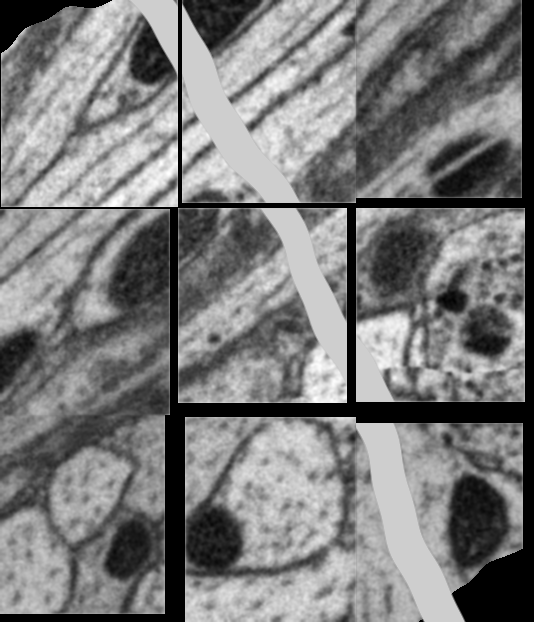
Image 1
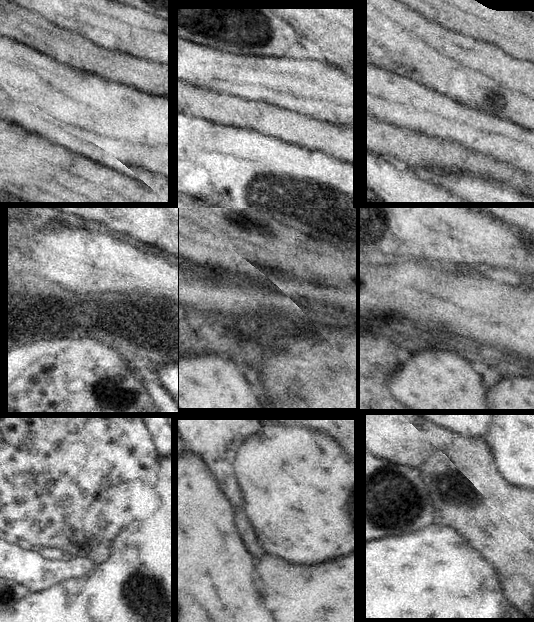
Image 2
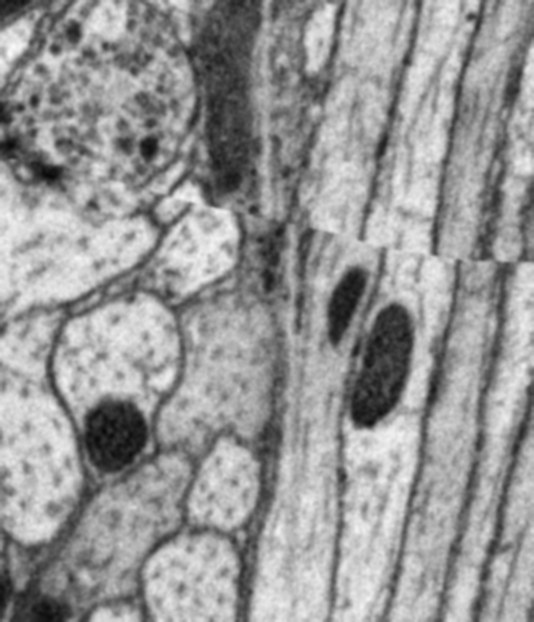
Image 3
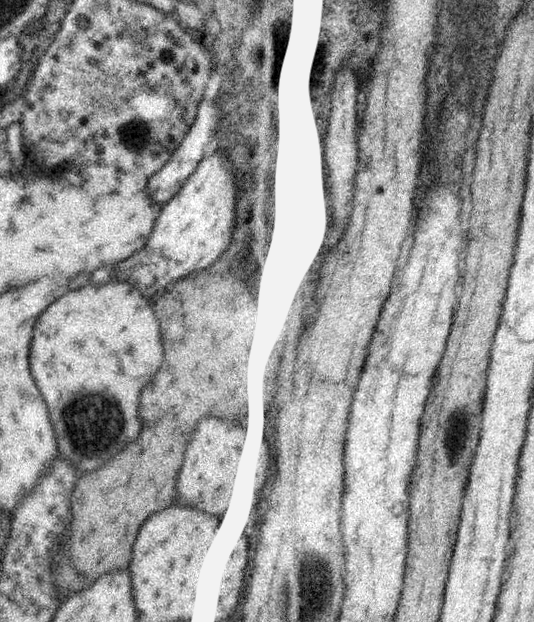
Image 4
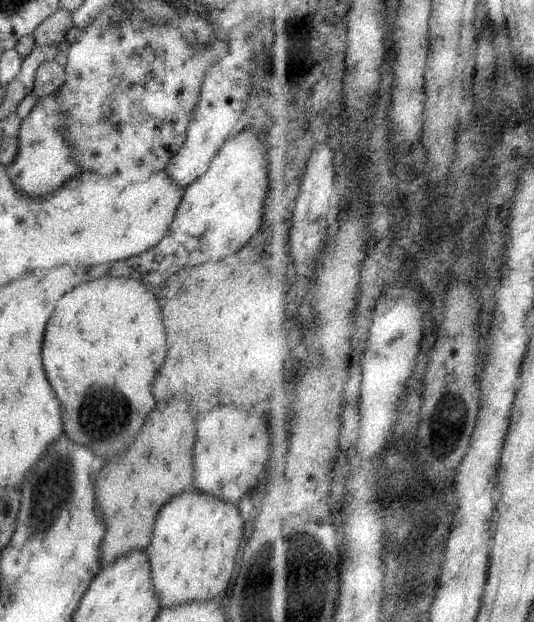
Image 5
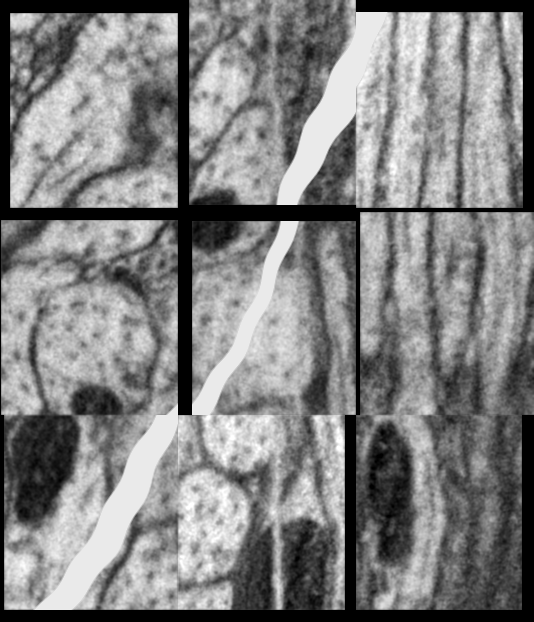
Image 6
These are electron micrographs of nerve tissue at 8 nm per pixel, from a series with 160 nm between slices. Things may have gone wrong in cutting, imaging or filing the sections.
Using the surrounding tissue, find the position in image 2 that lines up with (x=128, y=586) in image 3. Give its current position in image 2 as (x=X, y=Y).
(x=513, y=488)

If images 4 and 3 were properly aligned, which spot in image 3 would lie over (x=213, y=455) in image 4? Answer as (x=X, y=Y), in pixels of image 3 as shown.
(x=232, y=458)

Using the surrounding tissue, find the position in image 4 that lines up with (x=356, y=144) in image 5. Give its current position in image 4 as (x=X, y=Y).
(x=378, y=147)

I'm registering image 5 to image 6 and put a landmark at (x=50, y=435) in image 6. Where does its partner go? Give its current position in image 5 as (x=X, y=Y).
(x=58, y=454)

